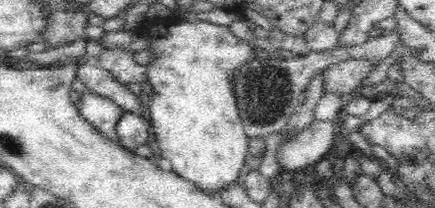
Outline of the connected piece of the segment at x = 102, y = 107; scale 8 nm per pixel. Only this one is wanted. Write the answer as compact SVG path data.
M85 91L81 95L76 106L81 117L83 117L87 123L90 123L105 137L110 138L114 142L118 141L118 139L116 139L116 125L123 117L125 113L124 109L115 105L114 101L89 91Z

